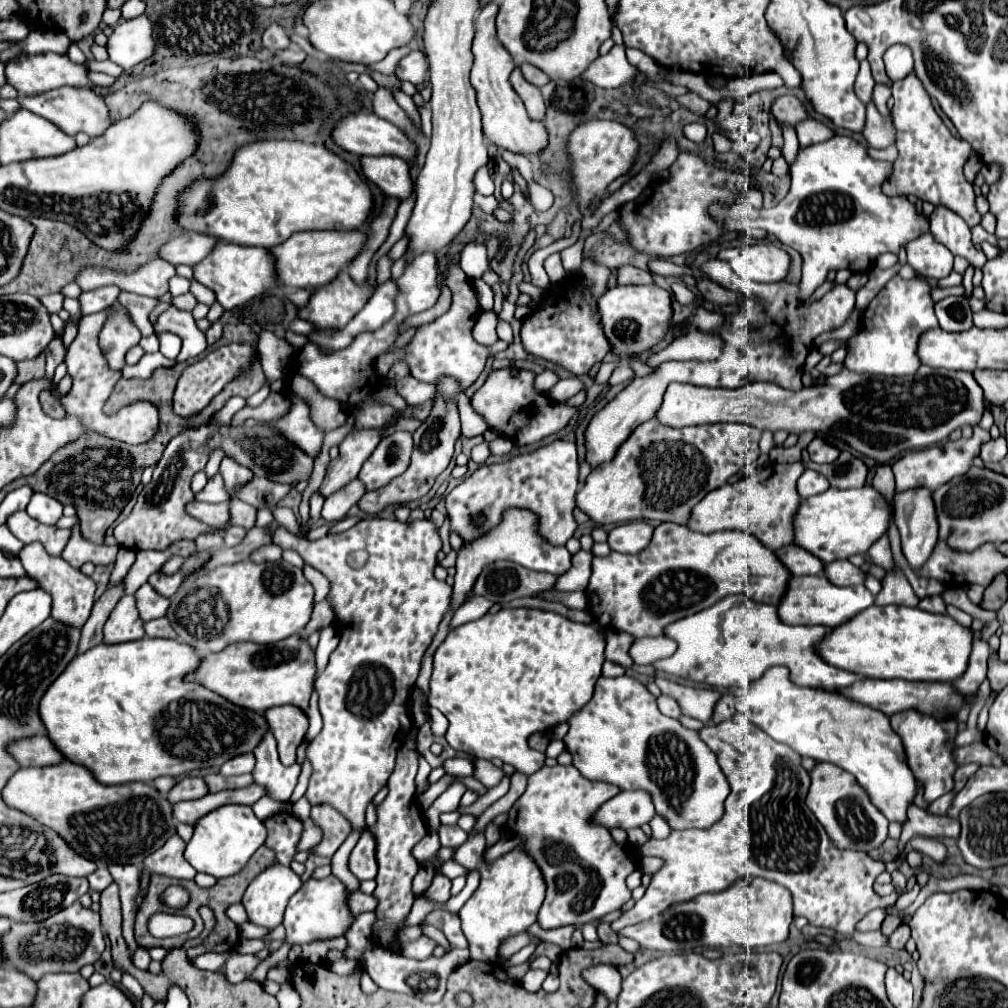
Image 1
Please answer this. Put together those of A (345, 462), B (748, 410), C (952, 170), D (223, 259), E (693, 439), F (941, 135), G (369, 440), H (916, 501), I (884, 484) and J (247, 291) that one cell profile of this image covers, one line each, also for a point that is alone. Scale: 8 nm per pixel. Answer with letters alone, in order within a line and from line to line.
A G
B
C F
D J
E
H
I

